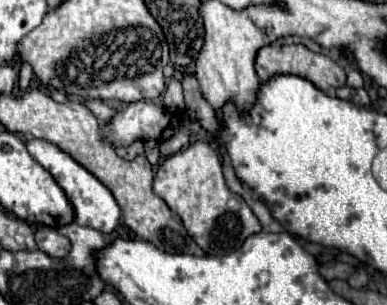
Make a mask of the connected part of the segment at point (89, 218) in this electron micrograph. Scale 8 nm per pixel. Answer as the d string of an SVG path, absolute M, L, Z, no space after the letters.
M29 138L27 140L27 150L33 158L37 158L39 164L43 164L53 174L57 184L65 190L67 198L73 204L77 224L85 224L85 226L97 228L101 232L111 232L117 226L117 222L119 222L119 204L115 202L111 190L103 182L99 182L85 166L81 166L75 158L71 158L67 152L63 152L53 142L47 142L47 140L41 140L41 138Z

